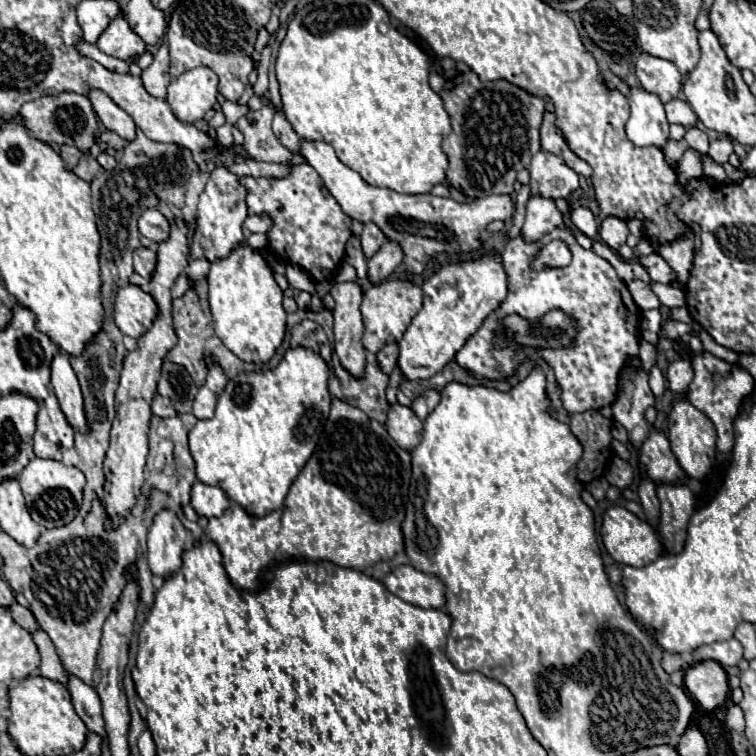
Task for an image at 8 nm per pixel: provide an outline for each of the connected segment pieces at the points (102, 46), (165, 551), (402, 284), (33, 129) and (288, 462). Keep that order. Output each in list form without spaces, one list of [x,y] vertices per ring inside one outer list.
[[[125,13],[109,23],[109,27],[97,39],[97,47],[99,51],[123,61],[137,59],[141,53],[145,53],[145,43],[129,29]]]
[[[171,511],[157,513],[147,535],[147,561],[155,577],[169,577],[183,565],[183,551],[187,545],[187,533],[177,515]]]
[[[383,281],[379,285],[371,285],[365,293],[363,293],[363,303],[361,303],[361,315],[363,315],[363,347],[369,353],[377,353],[379,349],[383,349],[389,343],[397,343],[405,329],[409,327],[411,319],[417,315],[417,311],[423,305],[423,291],[409,283],[409,281]]]
[[[63,93],[63,95],[45,95],[35,101],[29,101],[21,107],[21,123],[27,127],[29,135],[47,143],[47,145],[73,145],[79,151],[89,151],[95,143],[95,135],[99,131],[97,115],[93,111],[93,105],[89,97],[75,95],[75,93]]]
[[[303,347],[289,349],[275,371],[239,373],[229,379],[225,391],[217,399],[215,417],[197,421],[189,431],[189,449],[195,461],[195,475],[201,483],[213,485],[225,491],[225,495],[241,505],[251,517],[263,517],[279,509],[285,495],[311,457],[323,423],[329,417],[331,395],[327,389],[327,363],[313,351]]]

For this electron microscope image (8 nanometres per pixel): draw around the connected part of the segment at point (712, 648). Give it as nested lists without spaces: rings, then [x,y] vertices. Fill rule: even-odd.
[[[729,639],[729,641],[719,641],[719,643],[711,643],[711,645],[701,645],[693,651],[693,659],[695,661],[717,661],[721,667],[729,667],[729,665],[737,665],[743,657],[743,647],[737,639]]]

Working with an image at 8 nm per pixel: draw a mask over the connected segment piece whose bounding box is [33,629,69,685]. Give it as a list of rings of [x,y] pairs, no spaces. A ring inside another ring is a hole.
[[[39,629],[37,633],[33,633],[33,639],[35,639],[39,653],[41,653],[41,667],[39,667],[41,675],[47,679],[53,679],[57,683],[67,685],[69,677],[63,671],[63,665],[59,663],[59,655],[55,655],[55,647],[53,647],[51,639],[47,639],[47,633],[43,629]]]

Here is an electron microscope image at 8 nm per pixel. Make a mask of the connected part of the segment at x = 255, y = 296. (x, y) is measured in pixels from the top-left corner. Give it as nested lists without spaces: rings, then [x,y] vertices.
[[[239,245],[227,259],[211,263],[207,283],[215,333],[223,345],[243,361],[269,363],[285,337],[287,313],[281,305],[283,293],[265,259],[255,249]]]

